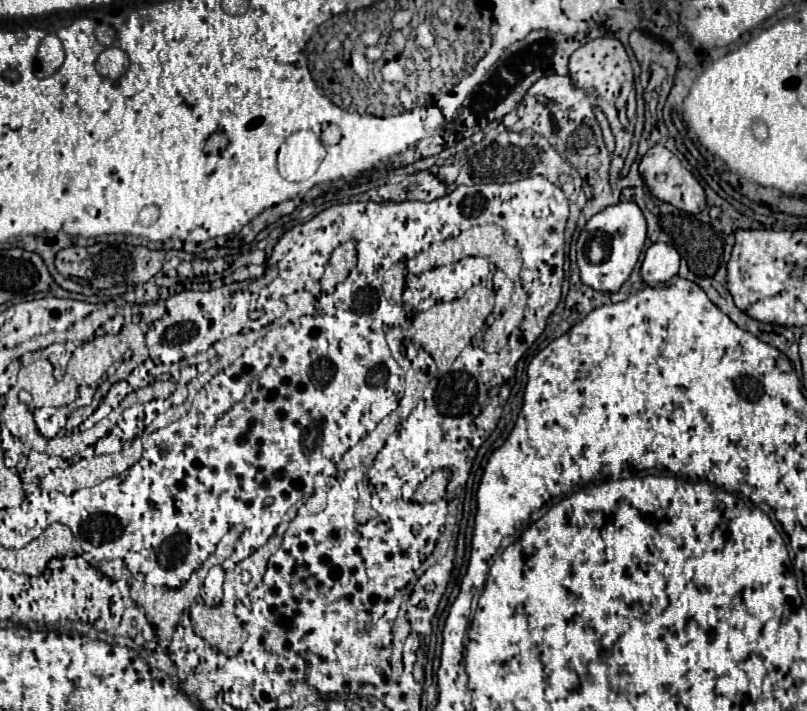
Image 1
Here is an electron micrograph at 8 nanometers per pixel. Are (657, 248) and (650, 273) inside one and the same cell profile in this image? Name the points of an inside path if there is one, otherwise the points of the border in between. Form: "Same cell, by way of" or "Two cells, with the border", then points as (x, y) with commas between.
Same cell, by way of (658, 261)

